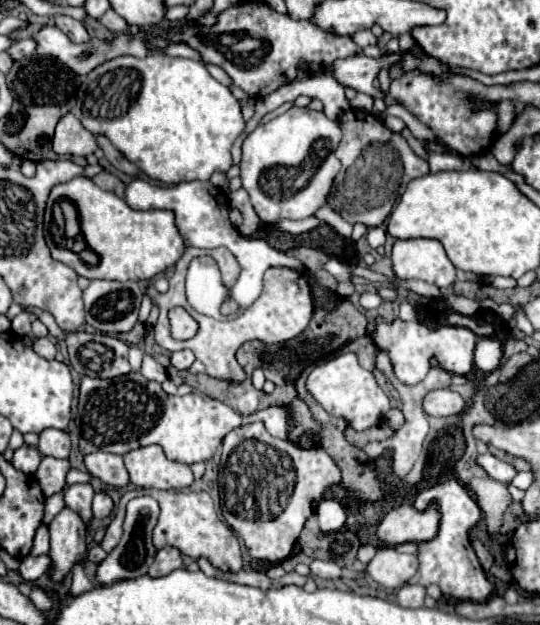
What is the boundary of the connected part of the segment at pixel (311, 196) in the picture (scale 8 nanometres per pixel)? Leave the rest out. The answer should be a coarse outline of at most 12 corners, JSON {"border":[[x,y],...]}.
{"border":[[291,107],[245,137],[261,221],[305,219],[341,167],[337,121]]}

